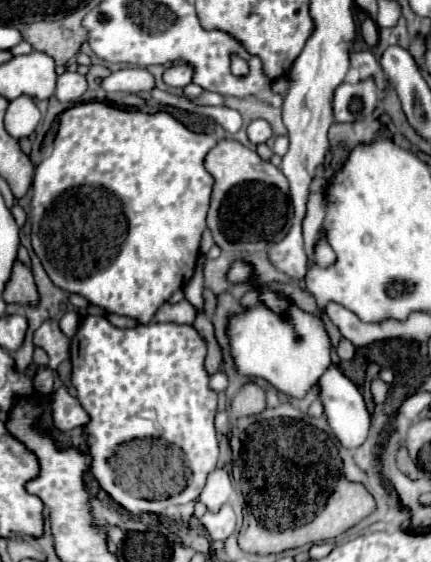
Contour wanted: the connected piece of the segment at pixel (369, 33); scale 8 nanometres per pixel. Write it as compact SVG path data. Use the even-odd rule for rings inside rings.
M371 18L363 20L363 24L361 24L361 34L363 34L363 38L365 38L365 42L367 42L369 46L375 46L375 44L377 44L377 26L375 26L375 22L373 22Z

